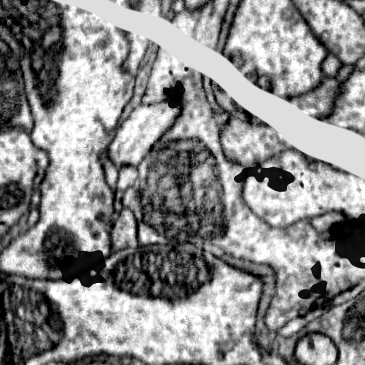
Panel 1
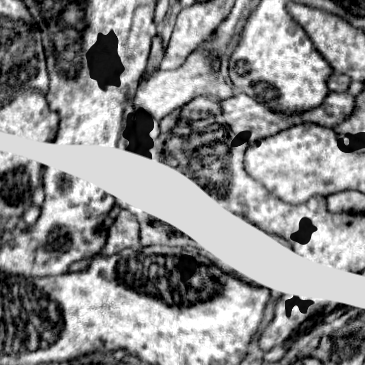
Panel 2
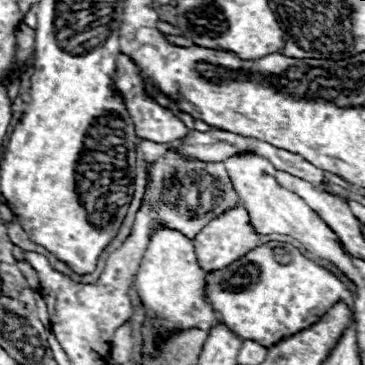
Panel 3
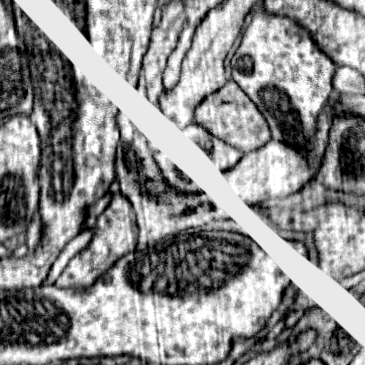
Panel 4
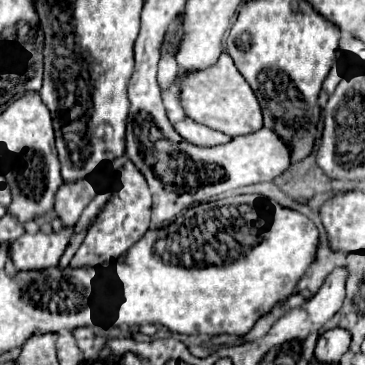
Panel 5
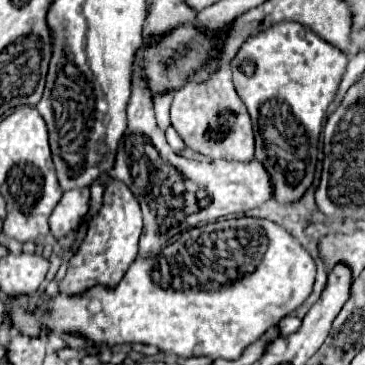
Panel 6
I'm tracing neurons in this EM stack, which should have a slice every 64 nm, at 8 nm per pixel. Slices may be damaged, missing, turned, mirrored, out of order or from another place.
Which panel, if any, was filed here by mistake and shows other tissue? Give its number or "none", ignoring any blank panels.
none

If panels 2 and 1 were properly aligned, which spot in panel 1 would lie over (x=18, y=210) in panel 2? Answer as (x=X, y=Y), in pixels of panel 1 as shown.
(x=18, y=217)

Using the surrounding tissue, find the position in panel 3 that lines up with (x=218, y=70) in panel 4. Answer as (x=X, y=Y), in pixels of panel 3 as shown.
(x=280, y=230)

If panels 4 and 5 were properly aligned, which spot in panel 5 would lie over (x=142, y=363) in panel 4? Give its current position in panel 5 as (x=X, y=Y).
(x=164, y=334)

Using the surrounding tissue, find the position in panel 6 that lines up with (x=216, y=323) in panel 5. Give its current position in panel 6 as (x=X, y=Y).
(x=200, y=348)

